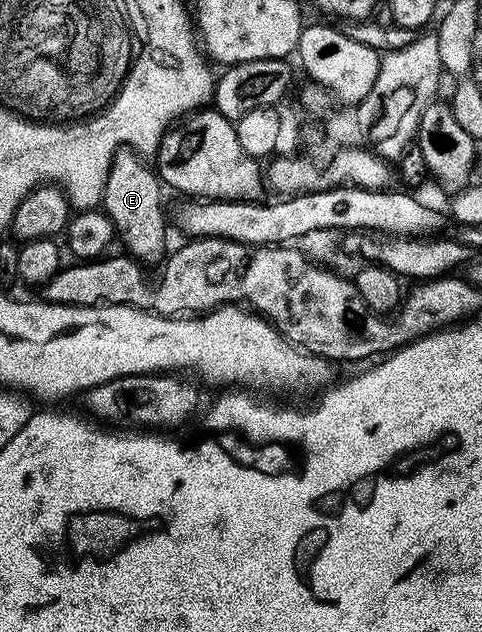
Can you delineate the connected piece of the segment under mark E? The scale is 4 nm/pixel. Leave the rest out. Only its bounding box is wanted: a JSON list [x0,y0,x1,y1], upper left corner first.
[100,147,168,266]

